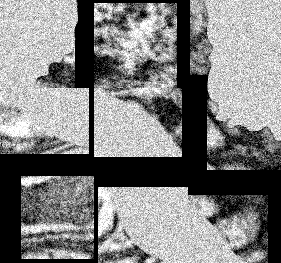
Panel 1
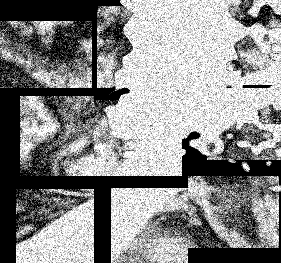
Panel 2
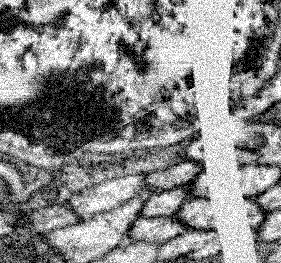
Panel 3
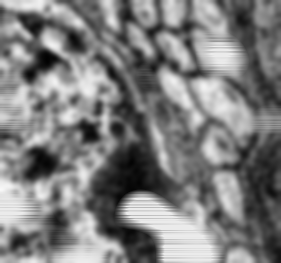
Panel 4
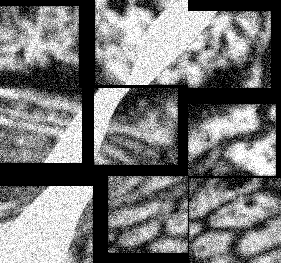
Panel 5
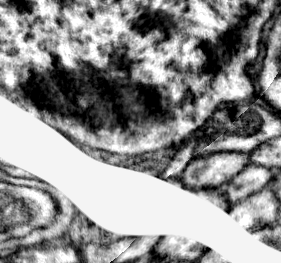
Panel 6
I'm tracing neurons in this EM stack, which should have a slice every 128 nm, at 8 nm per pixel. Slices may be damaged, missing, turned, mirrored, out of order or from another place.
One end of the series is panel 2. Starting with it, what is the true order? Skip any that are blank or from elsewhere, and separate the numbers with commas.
2, 1, 5, 6, 3, 4

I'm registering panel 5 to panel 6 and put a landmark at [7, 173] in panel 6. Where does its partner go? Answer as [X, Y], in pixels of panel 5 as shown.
[2, 112]

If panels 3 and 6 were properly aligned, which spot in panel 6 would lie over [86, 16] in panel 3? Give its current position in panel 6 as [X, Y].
[94, 10]

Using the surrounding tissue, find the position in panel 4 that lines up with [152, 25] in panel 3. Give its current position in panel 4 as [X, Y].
[32, 132]

